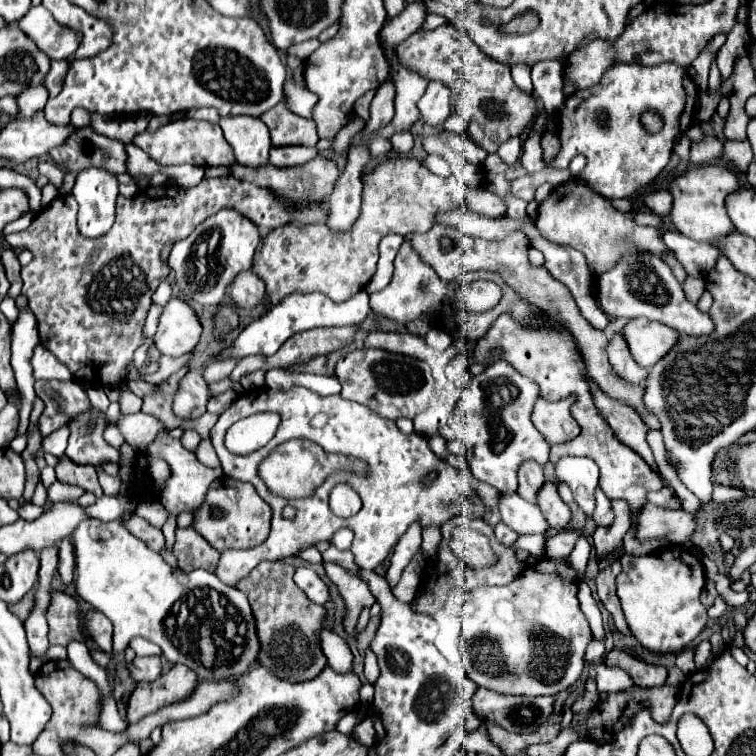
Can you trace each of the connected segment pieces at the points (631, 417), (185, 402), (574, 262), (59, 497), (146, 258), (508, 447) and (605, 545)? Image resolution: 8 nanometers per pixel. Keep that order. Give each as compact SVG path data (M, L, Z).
M588 380L588 382L594 392L596 408L602 412L602 416L606 418L606 422L614 430L614 436L618 440L622 440L626 446L630 446L634 452L638 452L646 462L650 462L654 466L654 472L660 472L658 464L654 460L654 454L650 450L650 444L646 442L648 426L642 422L642 418L634 410L630 410L630 406L610 400L592 380Z
M194 368L180 380L180 388L174 396L174 412L180 418L198 418L206 412L208 398L210 390L204 380L204 368Z
M530 224L528 228L524 226L522 232L528 236L530 244L532 244L534 248L538 248L538 250L544 254L544 260L546 260L546 262L544 262L544 268L554 276L554 280L562 282L562 284L572 292L572 296L574 296L574 300L576 300L576 304L578 304L582 316L584 316L594 328L604 330L606 324L608 324L608 316L602 312L602 308L600 308L598 302L596 302L596 296L594 296L594 280L592 280L592 276L590 276L590 270L588 270L588 264L586 264L586 258L582 256L582 252L578 252L578 250L574 250L574 248L560 246L560 244L552 244L552 246L550 246L550 242L540 236L540 232L536 230L534 224Z
M57 480L47 489L47 492L47 498L52 503L67 503L76 502L85 493L85 490L79 486L64 484Z
M204 176L204 180L192 188L164 184L158 188L148 186L140 190L134 198L118 196L114 226L110 228L110 232L90 240L90 238L82 238L82 234L78 232L76 204L78 202L74 200L72 194L56 196L54 202L34 218L30 228L6 236L6 244L12 246L14 250L26 248L34 254L34 260L22 268L22 280L24 280L22 294L28 298L30 308L36 314L40 344L50 352L54 352L54 356L70 368L74 380L80 380L82 384L96 388L120 386L128 376L128 366L132 362L134 350L144 344L142 330L148 308L152 304L152 294L158 288L158 284L170 274L170 266L160 256L166 242L184 240L198 224L202 224L208 216L216 214L222 208L238 210L242 216L258 224L262 234L288 222L300 222L300 224L326 222L326 212L328 212L328 204L298 204L298 208L290 212L290 202L278 200L278 196L270 192L270 188L254 186L234 176L220 176L220 178Z
M498 360L470 380L452 412L452 424L466 448L464 460L474 478L494 486L500 494L516 492L518 466L522 462L536 460L540 466L548 462L550 444L546 444L530 420L538 396L538 384L534 380L522 376L504 360Z
M614 500L614 514L616 520L610 528L596 528L594 532L594 548L600 554L612 554L618 546L622 546L622 536L628 532L630 528L630 510L628 504L622 500Z

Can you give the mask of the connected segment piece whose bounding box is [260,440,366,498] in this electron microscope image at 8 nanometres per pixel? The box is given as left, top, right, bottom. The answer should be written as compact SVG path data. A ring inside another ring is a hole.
M290 440L290 442L280 444L260 464L260 476L274 494L284 496L284 498L304 498L304 496L310 496L336 468L366 474L366 464L360 462L360 460L350 460L350 458L344 458L344 456L328 454L310 440Z

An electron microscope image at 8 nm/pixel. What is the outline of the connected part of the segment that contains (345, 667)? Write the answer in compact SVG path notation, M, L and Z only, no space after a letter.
M322 628L318 632L318 640L320 640L324 656L328 658L330 668L334 668L336 672L348 672L352 668L352 658L354 656L352 656L348 644L340 636L336 636L334 632Z

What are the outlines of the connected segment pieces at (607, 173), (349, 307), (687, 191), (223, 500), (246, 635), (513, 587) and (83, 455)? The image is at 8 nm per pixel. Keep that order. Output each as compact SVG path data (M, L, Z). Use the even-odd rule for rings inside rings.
M616 62L606 70L604 80L592 88L592 96L576 106L568 122L570 126L565 124L566 118L561 118L561 123L558 124L560 152L546 166L568 168L570 160L576 154L584 154L588 158L588 164L580 178L588 182L592 190L612 200L632 198L644 186L648 186L648 182L652 182L668 164L676 138L692 124L696 96L696 84L690 80L688 72L674 62L656 66ZM600 108L604 108L610 116L606 130L602 130L594 118ZM648 108L662 114L664 128L660 134L646 134L640 124L640 114Z
M362 290L358 296L348 298L346 302L334 302L322 292L310 292L310 294L290 294L280 304L276 304L272 310L268 310L262 318L250 322L240 336L234 340L230 348L222 350L222 358L244 358L250 354L262 354L270 356L276 354L276 350L294 334L304 332L308 328L318 326L348 326L348 324L360 324L370 314L370 302L368 292Z
M716 164L716 166L704 166L704 168L690 168L686 174L674 178L670 182L670 192L674 196L674 208L672 208L672 222L674 226L688 238L706 242L706 244L716 244L722 236L728 236L734 232L734 224L728 218L726 212L726 196L730 192L738 192L740 180L734 174L734 170Z
M222 476L214 480L208 488L202 508L194 516L194 528L214 546L216 550L224 548L254 548L262 544L270 532L270 506L258 496L256 488L246 482L230 480Z
M86 520L72 532L72 542L76 552L78 594L98 612L106 614L114 626L112 658L124 652L134 636L142 636L156 642L162 648L166 660L188 666L198 674L200 680L224 680L230 676L238 678L256 664L260 640L256 636L256 624L254 616L250 614L248 598L238 588L222 584L214 572L194 570L186 574L180 568L166 564L158 552L142 544L142 540L132 536L118 520Z
M566 558L534 562L506 586L474 588L460 612L460 648L468 676L498 694L554 696L570 688L584 670L584 648L592 640L576 594L578 578Z
M92 408L84 414L80 414L78 418L74 418L68 428L72 430L70 440L68 440L68 448L66 448L66 456L74 462L74 464L90 464L90 466L100 466L102 462L120 462L120 450L112 448L104 438L104 414L98 416L96 426L88 428L86 424L92 422Z

